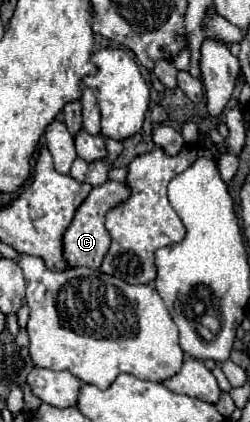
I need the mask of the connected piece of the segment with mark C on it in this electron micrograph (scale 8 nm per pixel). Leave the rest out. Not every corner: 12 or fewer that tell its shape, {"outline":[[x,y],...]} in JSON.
{"outline":[[127,182],[91,190],[63,236],[69,266],[101,266],[105,214],[131,196]]}

